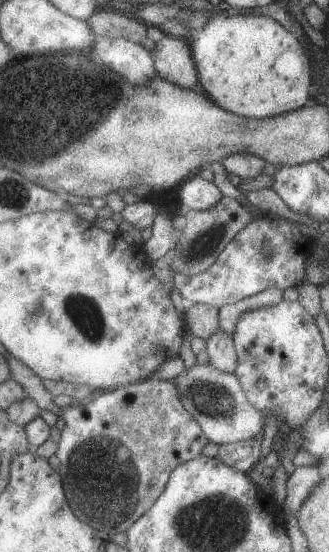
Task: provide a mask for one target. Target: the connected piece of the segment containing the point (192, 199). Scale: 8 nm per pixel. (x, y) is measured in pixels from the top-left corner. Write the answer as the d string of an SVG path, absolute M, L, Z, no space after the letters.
M197 173L181 184L177 196L180 204L196 211L202 211L217 204L222 197L213 181L204 180Z

